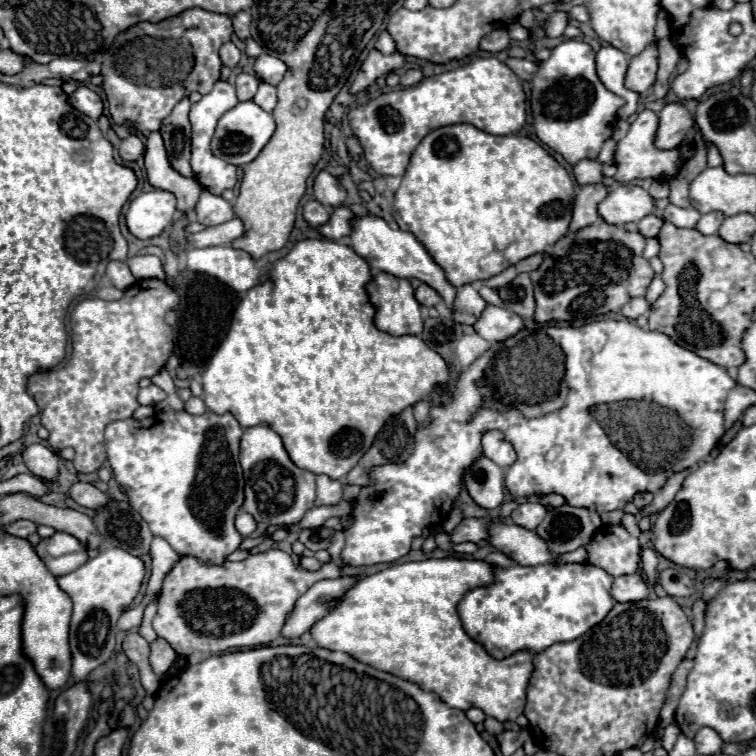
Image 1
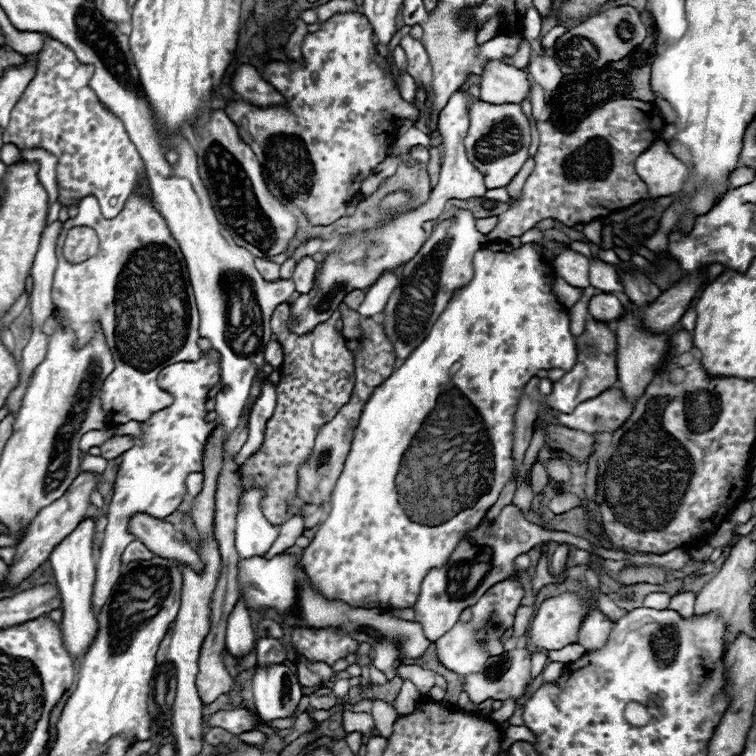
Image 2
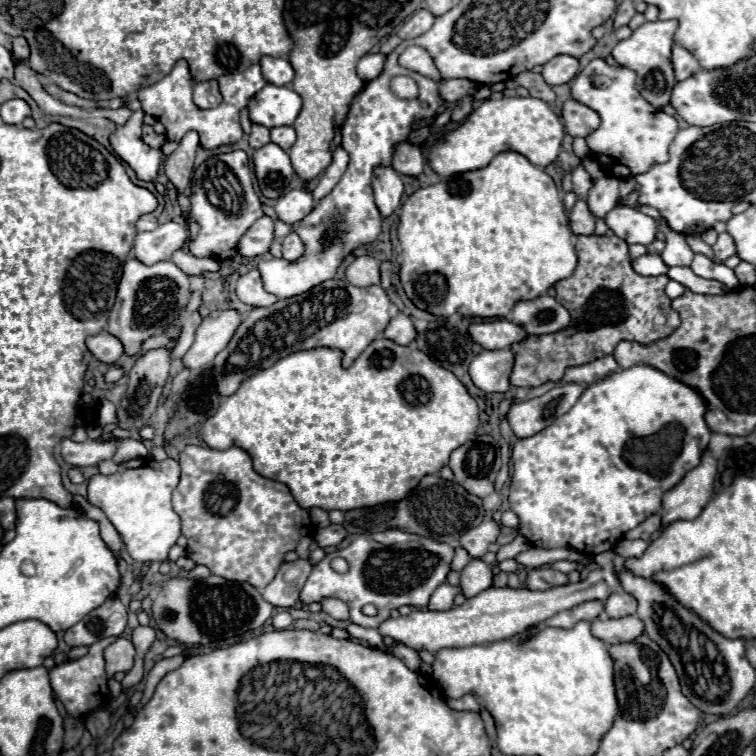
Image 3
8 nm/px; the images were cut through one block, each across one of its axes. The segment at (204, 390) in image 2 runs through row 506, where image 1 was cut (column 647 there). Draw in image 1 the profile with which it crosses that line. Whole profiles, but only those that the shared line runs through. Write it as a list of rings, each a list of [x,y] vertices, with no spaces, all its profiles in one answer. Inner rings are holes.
[[[642,110],[638,114],[638,118],[630,124],[628,134],[618,142],[616,156],[614,156],[618,170],[614,174],[614,180],[628,184],[636,178],[664,178],[664,176],[672,178],[674,174],[678,174],[680,164],[694,154],[694,148],[690,148],[690,146],[682,146],[682,148],[676,148],[676,150],[658,150],[654,146],[656,128],[658,128],[658,116],[652,110]]]

